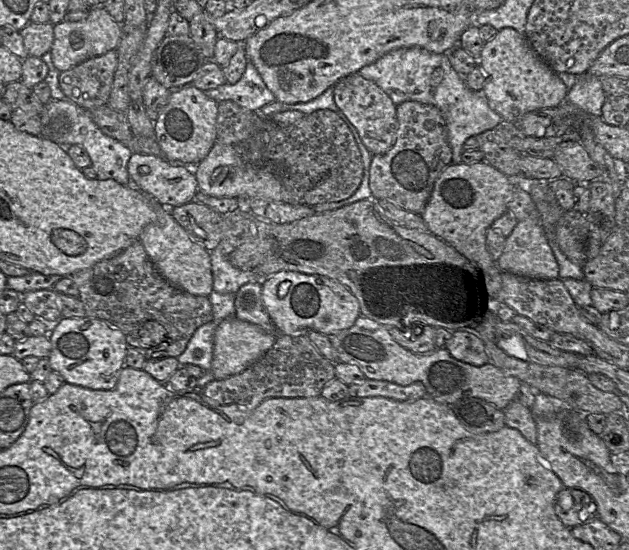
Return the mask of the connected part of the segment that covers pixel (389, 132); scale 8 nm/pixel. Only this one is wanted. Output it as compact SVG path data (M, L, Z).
M359 72L353 73L334 86L334 101L350 122L373 155L385 154L396 142L398 120L396 105L373 81L365 79Z

